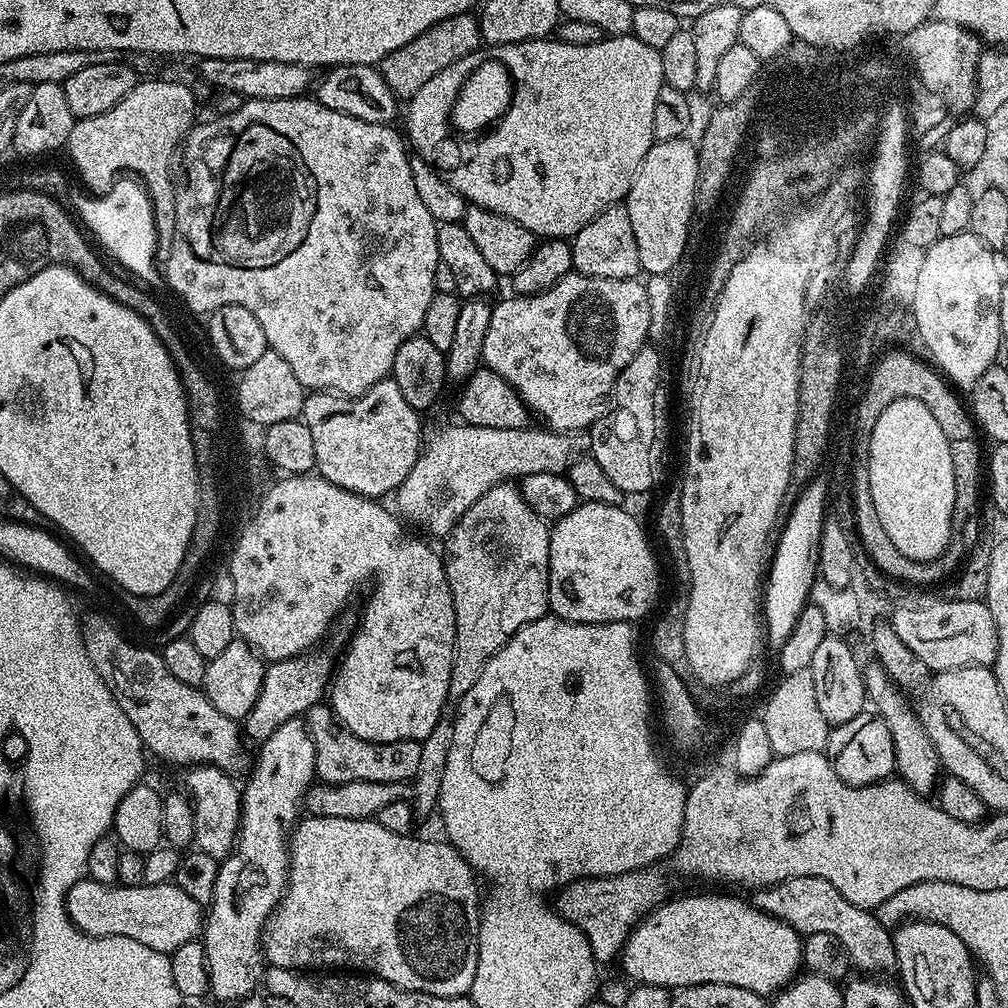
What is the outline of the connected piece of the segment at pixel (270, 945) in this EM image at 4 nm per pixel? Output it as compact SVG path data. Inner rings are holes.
M301 819L294 829L294 843L289 845L288 887L280 900L280 907L272 912L270 923L264 927L262 947L267 963L297 970L324 970L327 969L324 968L327 964L353 964L356 967L353 969L364 974L374 974L375 979L385 980L399 988L407 988L409 992L425 992L435 996L463 996L471 993L472 974L478 970L478 934L482 911L481 881L452 844L416 844L414 837L412 834L393 836L390 830L379 827L375 819Z

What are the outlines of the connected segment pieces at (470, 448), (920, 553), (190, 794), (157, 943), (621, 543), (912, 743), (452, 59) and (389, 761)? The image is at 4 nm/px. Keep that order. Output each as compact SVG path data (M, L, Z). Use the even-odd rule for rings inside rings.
M455 423L429 436L427 433L419 458L394 493L399 515L439 538L447 537L462 514L495 484L516 482L530 474L563 473L590 448L589 437L583 431L553 432L543 426L491 428Z
M904 397L901 400L890 402L881 412L877 425L874 426L872 437L867 444L869 452L868 473L870 474L870 498L874 498L874 510L878 510L878 522L882 526L882 530L886 530L886 538L890 538L890 542L894 542L894 546L898 546L898 550L902 552L908 559L916 561L929 561L938 558L947 550L947 546L954 540L952 534L952 516L957 515L956 511L956 483L954 482L954 462L950 454L950 446L952 442L948 441L946 435L942 434L941 427L938 426L937 419L929 409L920 401L914 398Z
M198 764L185 772L188 773L182 788L194 810L195 847L221 861L236 847L236 833L240 830L241 785L236 785L225 769L215 768L213 764Z
M81 882L65 896L64 909L80 932L125 936L142 942L142 946L161 950L182 946L185 940L195 940L202 932L202 905L194 902L175 882L142 883L129 888Z
M586 500L577 503L570 514L566 514L561 520L555 521L551 525L548 537L550 538L550 558L548 559L548 606L551 615L561 616L564 620L569 620L575 624L613 624L619 620L625 622L637 622L648 611L651 610L652 604L656 604L658 597L652 592L654 586L654 574L652 573L652 559L648 557L648 551L644 549L644 536L638 535L636 525L639 519L635 515L627 512L626 507L619 504L608 505L594 500Z
M869 663L864 668L864 691L867 699L874 707L875 715L886 722L886 730L890 730L890 738L894 738L894 758L899 779L905 780L920 796L928 798L937 791L938 781L942 776L940 755L930 742L930 734L916 717L915 711L904 701L905 693L897 688L895 682L886 674L886 670L878 663Z
M463 12L457 16L446 18L430 30L418 34L414 42L406 42L406 46L398 46L394 54L386 54L378 67L386 86L398 98L407 98L415 94L427 80L434 78L434 74L454 66L460 60L468 60L476 47L481 47L480 21L475 15Z
M324 702L317 704L310 713L310 731L316 755L315 779L317 781L326 784L341 784L342 782L403 784L416 779L418 761L422 758L422 746L419 740L399 740L398 742L375 744L358 738L358 734L354 734L340 725L331 707Z

